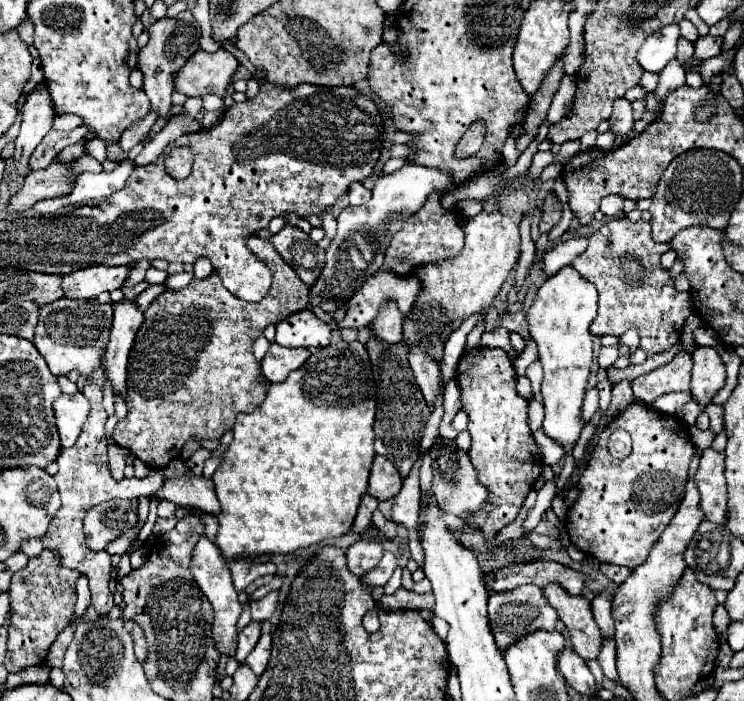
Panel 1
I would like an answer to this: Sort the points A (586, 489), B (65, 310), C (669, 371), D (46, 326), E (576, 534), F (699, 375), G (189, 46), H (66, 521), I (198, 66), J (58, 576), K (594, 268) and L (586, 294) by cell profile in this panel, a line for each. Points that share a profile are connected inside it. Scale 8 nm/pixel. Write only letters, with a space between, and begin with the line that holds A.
A E
B D
C
F
G
H
I
J
K
L

